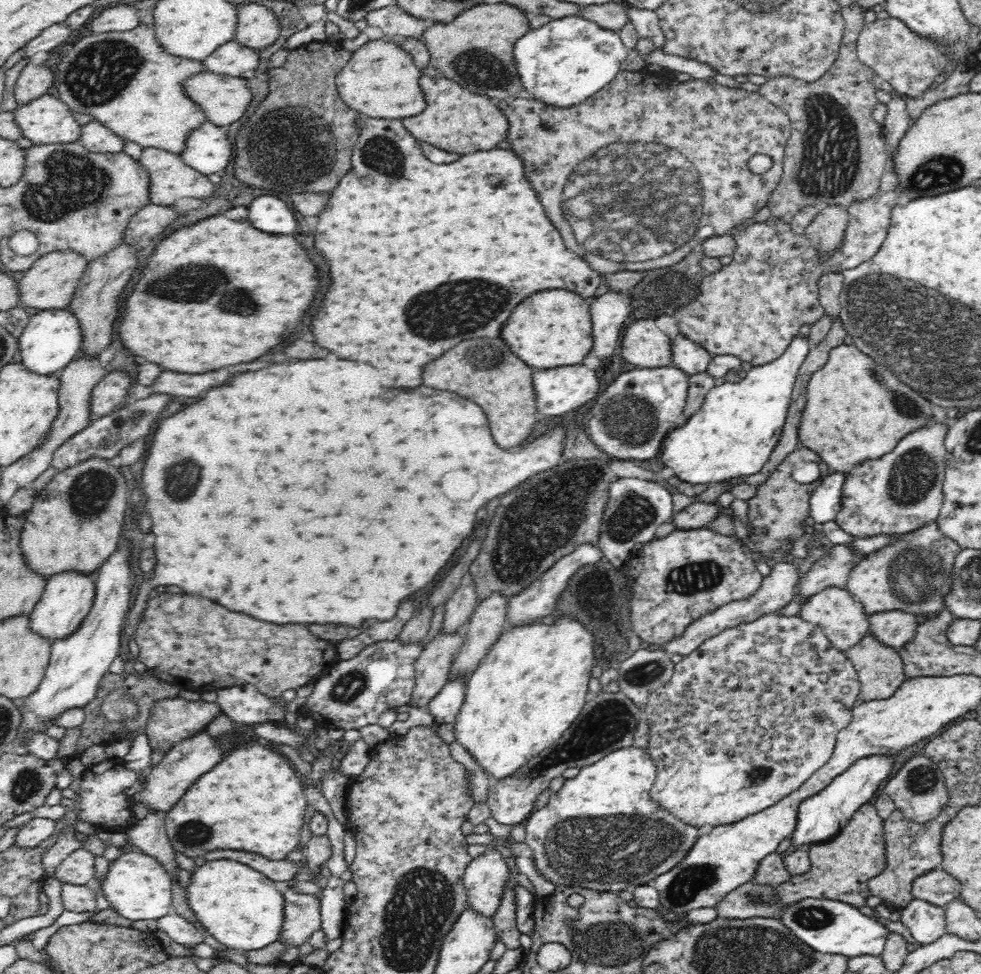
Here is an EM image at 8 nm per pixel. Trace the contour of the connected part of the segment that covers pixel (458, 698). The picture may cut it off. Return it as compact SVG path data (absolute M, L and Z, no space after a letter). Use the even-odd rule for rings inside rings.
M447 681L425 710L440 725L454 723L454 718L458 716L462 702L464 702L464 688L457 687L452 681Z

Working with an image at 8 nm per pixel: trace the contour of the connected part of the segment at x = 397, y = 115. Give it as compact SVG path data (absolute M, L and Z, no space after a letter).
M380 39L369 41L353 51L348 64L336 75L335 85L344 103L361 115L401 120L420 114L426 108L426 100L418 84L422 74L422 69L406 49L398 43Z

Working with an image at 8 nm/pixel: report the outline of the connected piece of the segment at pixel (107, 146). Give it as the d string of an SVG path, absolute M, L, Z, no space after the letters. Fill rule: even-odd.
M96 120L82 125L82 134L79 138L81 142L90 152L122 152L124 151L124 140L122 137L106 128L101 122Z

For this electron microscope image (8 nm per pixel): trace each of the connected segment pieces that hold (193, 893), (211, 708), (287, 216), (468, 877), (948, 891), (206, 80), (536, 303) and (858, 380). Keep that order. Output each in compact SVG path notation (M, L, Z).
M214 860L214 862L206 862L204 866L198 866L198 868L194 870L194 874L192 874L192 880L190 880L184 888L186 890L186 902L193 910L194 914L196 914L197 919L206 926L206 930L210 932L211 937L214 936L220 944L228 947L228 949L238 949L240 952L260 950L260 948L265 948L279 940L282 932L282 922L284 922L284 897L282 897L282 894L276 890L274 880L266 878L266 875L256 870L252 870L252 868L248 868L248 866L240 864L240 862L232 862L232 860Z
M178 696L171 699L162 699L154 704L148 724L141 731L146 734L146 743L149 748L167 753L172 746L176 745L176 742L204 730L209 722L221 713L218 703L213 701L207 702L201 699L191 702Z
M261 195L248 206L248 218L252 226L258 226L262 232L276 234L296 234L298 222L288 204L272 195Z
M491 848L483 856L473 859L463 876L471 910L493 920L507 884L512 880L510 877L509 866L498 849Z
M942 868L919 876L913 882L912 890L915 899L920 898L942 907L961 898L960 881Z
M210 70L187 78L183 82L183 89L198 106L202 107L202 111L206 113L207 120L220 127L228 126L236 122L236 120L240 120L244 116L244 112L249 110L254 100L254 95L248 85L248 76L228 77Z
M544 290L526 298L502 328L502 338L510 350L522 358L528 366L548 370L558 366L582 364L582 360L594 348L592 322L588 302L568 290Z
M855 344L840 345L835 346L830 350L829 359L826 361L826 364L818 370L817 373L814 373L813 377L809 380L807 386L807 400L802 412L800 426L798 426L798 439L802 444L802 448L808 448L815 454L818 454L818 457L828 466L831 474L847 474L862 462L881 458L882 456L889 454L890 451L894 451L898 442L900 442L907 434L921 429L924 426L928 426L933 421L934 415L932 413L932 404L930 404L926 398L922 398L922 396L916 394L912 388L908 388L904 382L900 382L900 380L898 380L898 378L896 378L886 366L876 364L872 358L868 358L866 354L862 354L862 351Z

